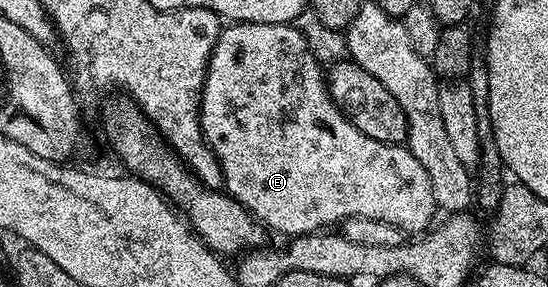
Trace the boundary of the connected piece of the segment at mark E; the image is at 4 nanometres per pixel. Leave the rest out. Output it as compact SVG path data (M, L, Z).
M229 23L222 28L219 39L213 48L213 54L207 67L205 86L201 92L201 130L205 142L211 147L213 154L219 159L223 171L224 192L233 197L249 214L266 230L288 235L316 233L322 227L333 227L348 217L366 217L367 219L383 219L383 223L391 223L399 227L406 235L421 235L434 224L433 213L438 212L435 195L431 191L431 179L427 179L427 171L419 164L419 159L411 155L404 144L377 142L357 130L348 120L341 106L333 101L329 93L326 70L321 70L322 62L318 60L305 34L296 24L276 25L275 23Z

